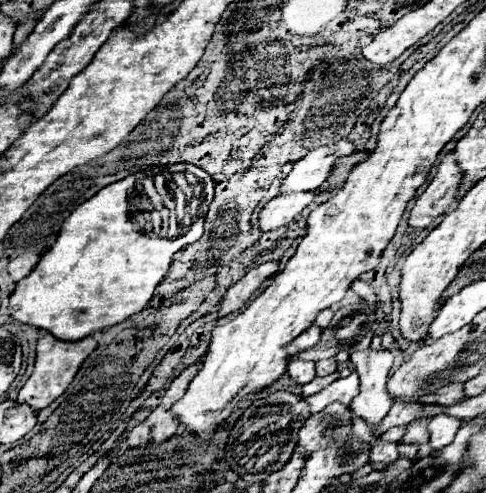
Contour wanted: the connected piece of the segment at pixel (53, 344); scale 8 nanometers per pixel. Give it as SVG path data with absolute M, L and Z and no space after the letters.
M44 333L38 339L38 347L36 347L36 363L34 363L34 371L28 377L28 381L24 383L24 387L18 393L18 403L26 403L32 409L44 409L48 407L56 397L60 397L68 385L72 383L76 371L80 369L82 361L96 349L96 339L94 337L84 337L80 341L62 341L56 339L50 333Z

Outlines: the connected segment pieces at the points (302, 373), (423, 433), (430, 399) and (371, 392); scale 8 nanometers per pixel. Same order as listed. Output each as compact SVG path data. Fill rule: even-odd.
M292 361L288 365L288 373L300 385L304 385L304 383L308 383L308 381L312 381L316 377L312 361Z
M416 419L410 421L406 425L406 433L400 439L404 445L422 445L428 439L428 431L426 431L426 419Z
M448 383L446 387L440 387L436 393L422 395L422 403L438 403L438 405L452 405L456 401L464 399L462 385L460 383Z
M362 349L350 355L360 375L360 395L350 403L350 409L372 425L378 425L392 407L390 395L386 395L388 373L394 357L386 349Z

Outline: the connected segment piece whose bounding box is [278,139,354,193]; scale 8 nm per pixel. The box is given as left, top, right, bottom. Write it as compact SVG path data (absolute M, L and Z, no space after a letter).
M340 139L332 145L320 147L310 151L306 157L294 163L294 169L288 177L284 177L278 193L286 191L314 191L326 181L330 175L330 169L334 167L338 157L350 155L354 151L354 145L348 139Z

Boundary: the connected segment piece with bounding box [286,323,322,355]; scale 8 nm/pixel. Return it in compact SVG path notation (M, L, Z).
M316 323L310 325L308 331L302 331L302 335L298 335L298 339L294 339L294 343L286 345L288 355L296 355L296 353L300 353L300 351L304 351L304 349L314 347L316 341L320 339L320 333L322 333L322 329L320 329Z

